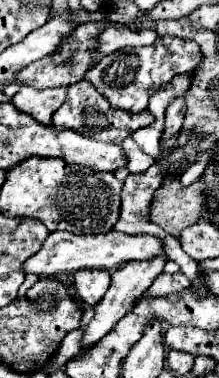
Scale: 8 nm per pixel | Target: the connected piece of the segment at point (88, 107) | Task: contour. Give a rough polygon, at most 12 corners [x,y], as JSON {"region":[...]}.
{"region":[[90,81],[68,87],[52,117],[98,141],[148,127],[150,111],[112,109]]}

